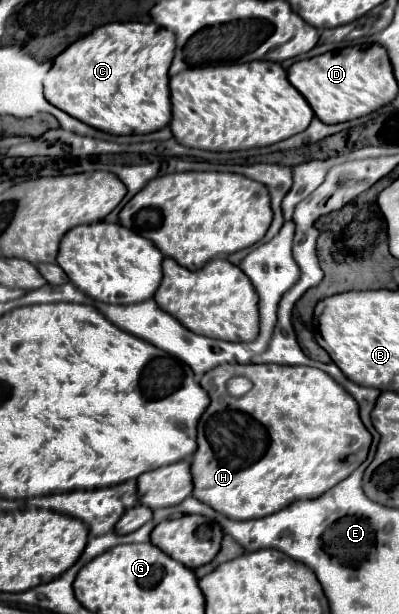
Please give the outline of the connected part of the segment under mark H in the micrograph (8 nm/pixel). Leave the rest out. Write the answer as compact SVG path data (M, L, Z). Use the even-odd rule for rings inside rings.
M221 364L201 378L201 386L211 394L211 404L199 422L201 444L191 460L191 496L225 518L255 520L269 516L295 500L317 498L347 478L367 458L371 434L359 418L357 402L319 368L279 364ZM235 376L249 378L253 388L243 396L231 396L225 390L225 382Z

